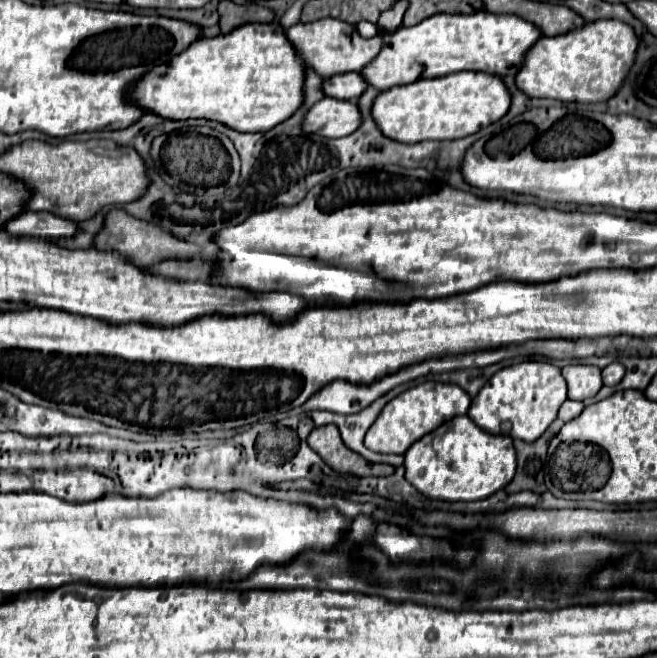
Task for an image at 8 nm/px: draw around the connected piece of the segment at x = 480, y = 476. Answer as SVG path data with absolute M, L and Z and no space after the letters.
M457 416L441 424L405 452L405 478L423 496L449 502L483 500L495 494L513 480L515 466L513 438L483 432L469 416Z

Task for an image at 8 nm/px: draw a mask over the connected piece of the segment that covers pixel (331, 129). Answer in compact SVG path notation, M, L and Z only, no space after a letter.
M323 98L309 108L301 124L303 132L313 132L325 138L343 138L355 132L361 124L361 114L355 102Z

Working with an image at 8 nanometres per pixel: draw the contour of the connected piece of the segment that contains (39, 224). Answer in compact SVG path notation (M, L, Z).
M23 212L17 218L13 218L9 224L5 224L7 232L13 232L17 236L43 236L43 238L71 238L79 232L77 224L59 216L53 216L49 212Z

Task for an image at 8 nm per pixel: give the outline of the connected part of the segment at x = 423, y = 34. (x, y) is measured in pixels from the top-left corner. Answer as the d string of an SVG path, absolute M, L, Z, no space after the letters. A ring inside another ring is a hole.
M479 10L475 14L435 14L415 26L401 26L395 32L379 32L379 36L385 44L373 62L361 70L361 76L365 76L369 86L389 90L419 78L437 78L463 70L497 74L501 78L515 76L523 64L525 52L541 38L541 32L519 16Z

